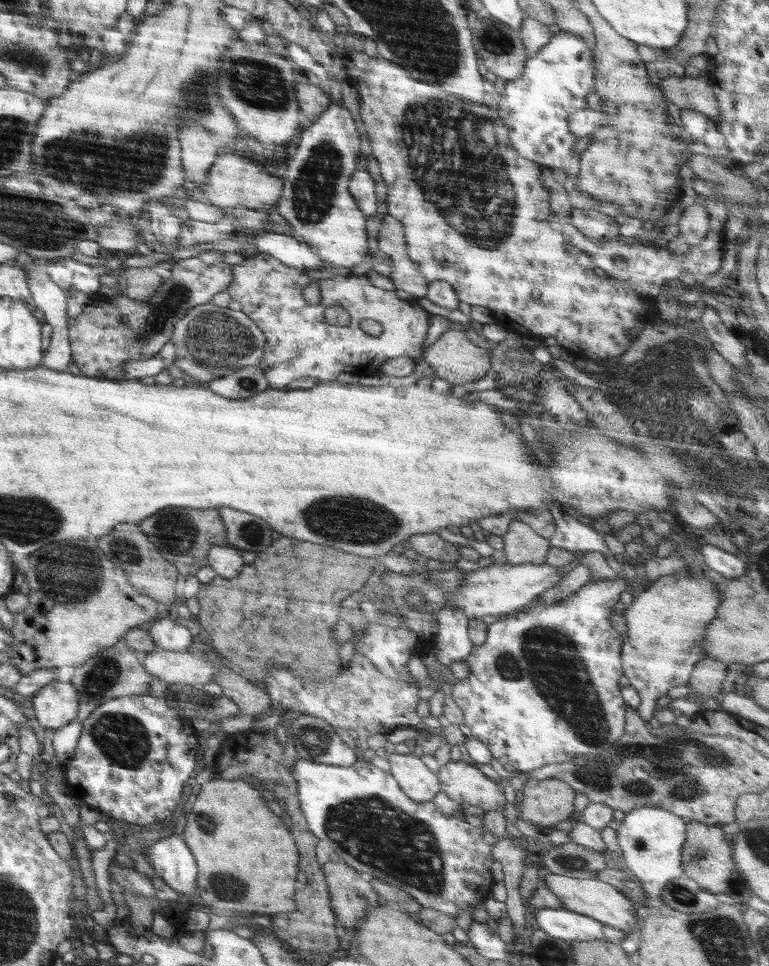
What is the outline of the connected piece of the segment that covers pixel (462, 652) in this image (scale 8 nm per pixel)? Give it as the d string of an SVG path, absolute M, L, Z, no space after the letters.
M446 603L440 612L433 614L438 619L440 629L433 645L440 664L449 666L455 660L466 658L473 649L469 637L470 619L460 612L454 603Z

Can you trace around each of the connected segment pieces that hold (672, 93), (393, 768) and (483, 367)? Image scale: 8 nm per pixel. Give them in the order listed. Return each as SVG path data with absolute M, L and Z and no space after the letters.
M670 76L657 81L657 84L663 91L665 100L670 101L680 110L696 110L710 118L711 124L720 123L717 122L721 115L721 111L718 111L718 101L706 78Z
M388 752L389 773L414 802L431 801L441 791L437 773L432 772L418 757Z
M448 329L422 355L437 378L453 386L470 386L491 369L491 354L467 339L464 332Z

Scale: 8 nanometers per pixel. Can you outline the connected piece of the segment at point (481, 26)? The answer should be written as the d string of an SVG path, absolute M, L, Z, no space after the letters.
M482 14L472 40L481 68L487 75L506 81L522 76L528 58L519 30L511 30L494 16Z

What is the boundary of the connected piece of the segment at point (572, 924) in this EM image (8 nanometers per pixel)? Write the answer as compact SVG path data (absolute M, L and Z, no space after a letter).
M562 908L540 909L534 914L538 926L544 932L557 939L572 942L574 940L607 940L619 944L628 934L598 922L589 916Z

